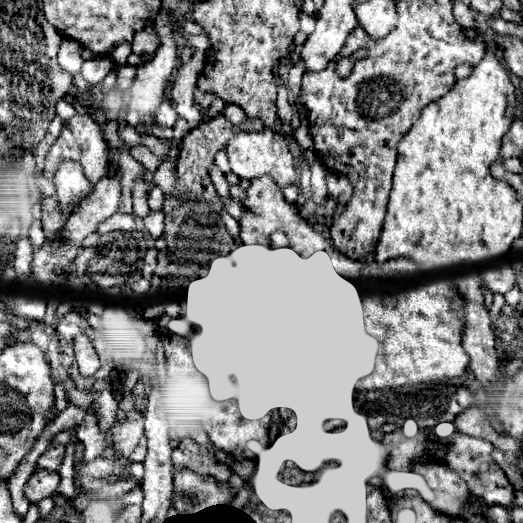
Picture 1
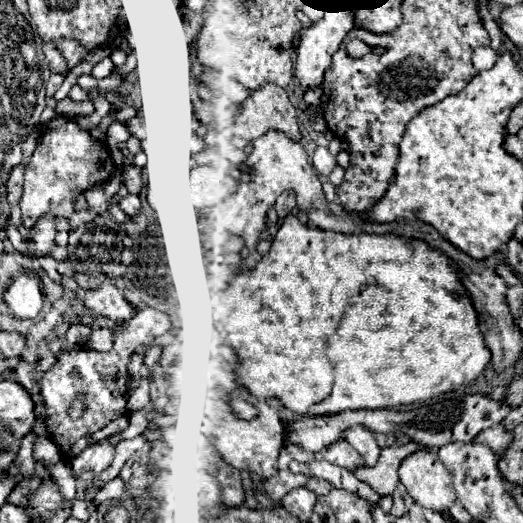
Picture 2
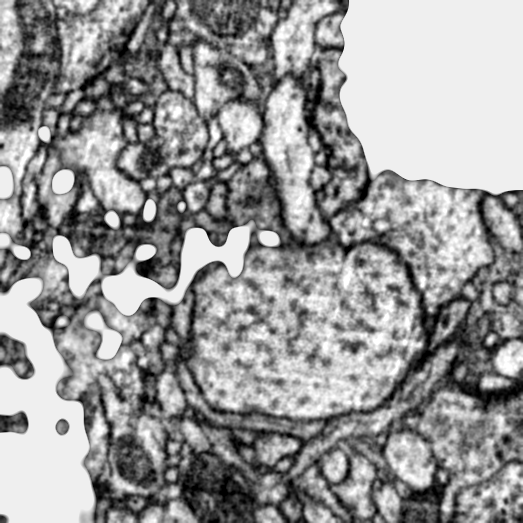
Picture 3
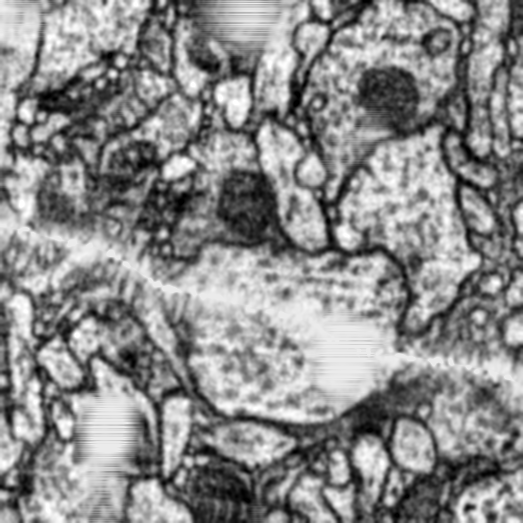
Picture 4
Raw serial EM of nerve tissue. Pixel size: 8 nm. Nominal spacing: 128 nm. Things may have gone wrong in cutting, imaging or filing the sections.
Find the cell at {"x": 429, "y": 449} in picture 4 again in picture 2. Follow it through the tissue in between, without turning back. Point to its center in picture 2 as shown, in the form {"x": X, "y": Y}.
{"x": 422, "y": 473}

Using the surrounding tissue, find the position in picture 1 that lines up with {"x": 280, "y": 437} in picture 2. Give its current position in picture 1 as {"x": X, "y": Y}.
{"x": 270, "y": 428}

